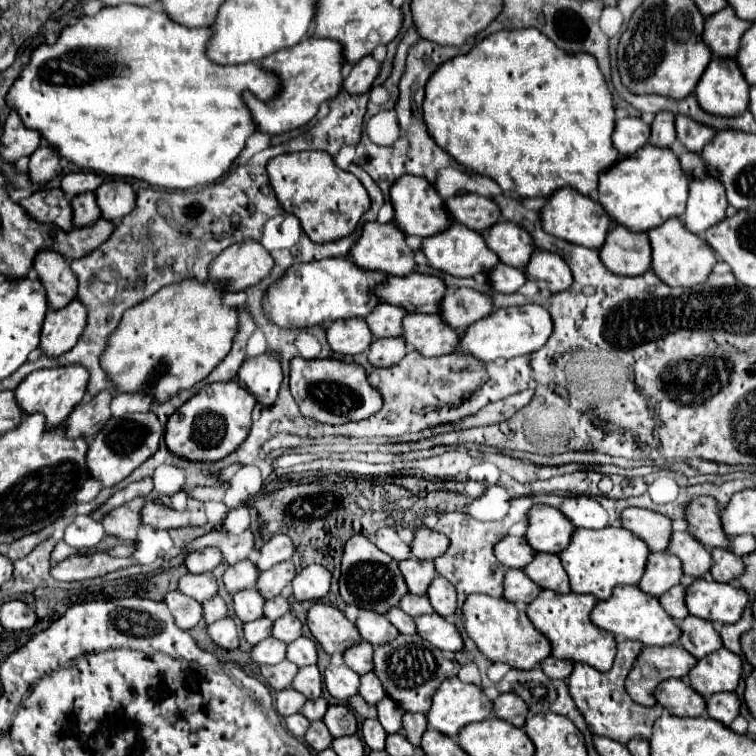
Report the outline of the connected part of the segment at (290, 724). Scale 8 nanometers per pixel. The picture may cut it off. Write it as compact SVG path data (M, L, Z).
M292 715L292 717L286 717L286 727L288 727L288 731L294 735L294 737L302 737L306 731L308 731L308 727L310 727L310 721L308 719L304 719L304 715Z

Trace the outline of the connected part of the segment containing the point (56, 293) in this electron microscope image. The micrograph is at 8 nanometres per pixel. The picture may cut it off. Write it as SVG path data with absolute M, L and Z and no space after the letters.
M40 251L34 259L34 271L46 289L50 309L64 309L76 299L76 275L62 255L54 251Z

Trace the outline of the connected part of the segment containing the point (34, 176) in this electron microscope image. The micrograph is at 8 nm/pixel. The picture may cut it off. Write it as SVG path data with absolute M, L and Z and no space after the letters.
M40 145L32 155L30 155L30 165L28 165L28 177L34 185L46 185L58 171L60 157L46 145Z

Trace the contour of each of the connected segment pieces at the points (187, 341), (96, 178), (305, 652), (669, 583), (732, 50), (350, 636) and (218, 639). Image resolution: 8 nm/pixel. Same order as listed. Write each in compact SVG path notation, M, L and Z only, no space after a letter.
M184 279L176 285L162 287L152 297L140 301L136 307L130 307L120 319L120 327L108 335L108 347L100 355L100 365L104 367L108 381L116 385L120 393L144 393L154 401L164 403L172 399L182 389L192 389L228 355L232 339L238 329L236 309L222 305L222 287L212 281L194 281Z
M78 171L78 173L68 173L62 177L62 191L68 197L96 191L102 185L102 175L92 173L92 171Z
M300 637L296 641L292 641L288 645L288 653L286 657L296 663L298 667L306 667L306 665L314 665L318 655L316 655L316 643L308 637Z
M666 551L664 553L652 553L648 557L646 573L638 585L646 593L660 597L668 589L678 585L682 581L682 575L684 575L684 571L682 571L680 559L676 559L674 555L666 555Z
M730 7L706 17L702 41L710 47L714 57L734 57L740 45L742 33L750 27L750 21L742 21Z
M314 603L308 611L308 627L314 639L330 655L344 653L348 647L362 643L360 633L346 615L328 603Z
M224 617L212 625L208 625L208 635L212 637L212 641L224 649L236 649L240 645L238 639L238 631L236 625L230 617Z

